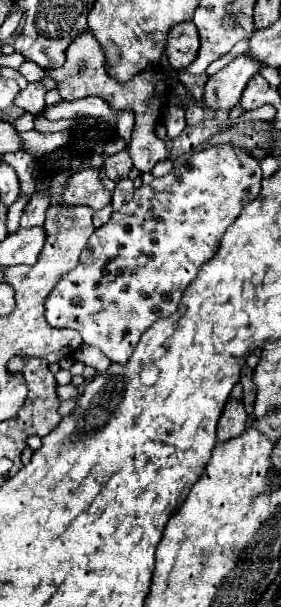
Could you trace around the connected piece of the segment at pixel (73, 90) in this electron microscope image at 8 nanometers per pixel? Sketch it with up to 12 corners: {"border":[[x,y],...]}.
{"border":[[80,34],[46,70],[62,100],[98,96],[134,114],[140,172],[168,158],[154,134],[170,104],[160,66],[116,82],[96,36]]}

